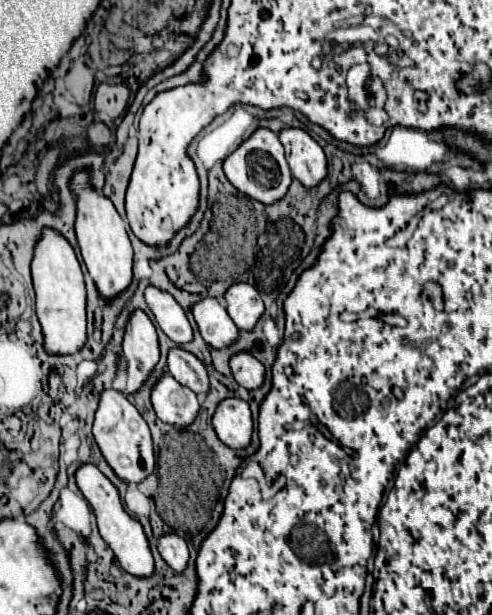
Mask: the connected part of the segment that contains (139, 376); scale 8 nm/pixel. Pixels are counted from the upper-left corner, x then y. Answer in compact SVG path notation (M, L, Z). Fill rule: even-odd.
M136 310L132 314L122 346L128 362L128 384L124 388L124 394L128 396L142 388L160 360L156 328L142 310Z

